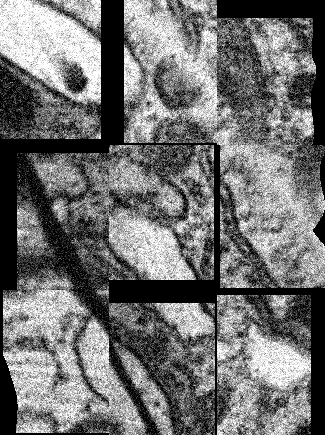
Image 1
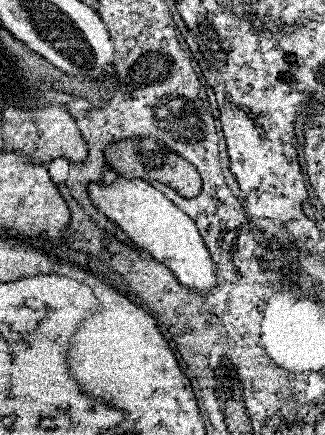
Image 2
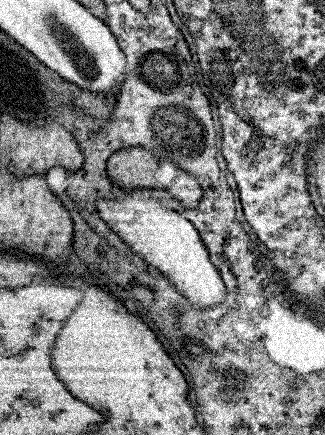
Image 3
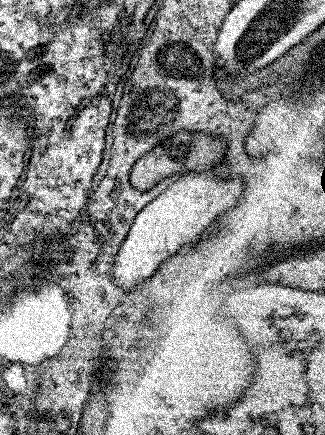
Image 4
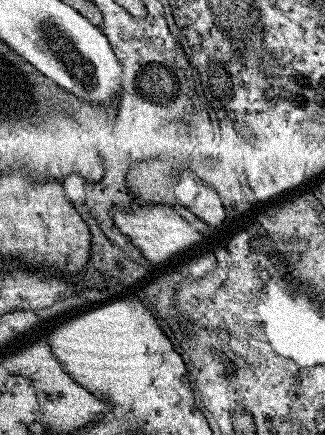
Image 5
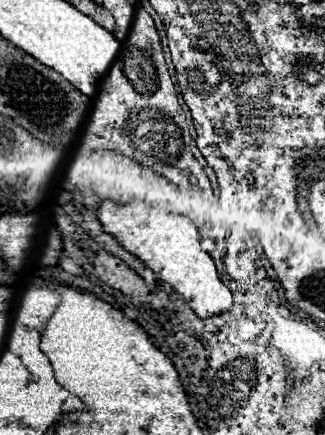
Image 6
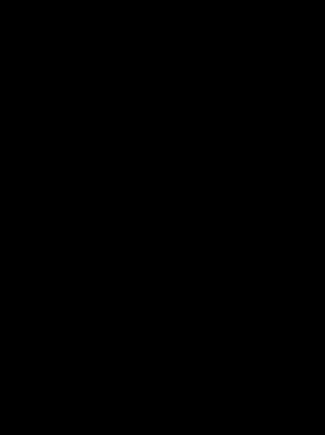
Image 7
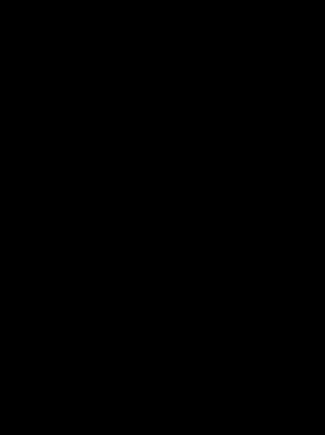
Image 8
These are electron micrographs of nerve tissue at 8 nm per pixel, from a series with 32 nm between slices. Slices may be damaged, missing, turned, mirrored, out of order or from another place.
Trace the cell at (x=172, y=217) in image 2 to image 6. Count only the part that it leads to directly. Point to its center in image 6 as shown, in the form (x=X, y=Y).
(x=173, y=247)

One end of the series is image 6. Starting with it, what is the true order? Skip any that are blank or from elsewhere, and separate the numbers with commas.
6, 1, 3, 5, 4, 2

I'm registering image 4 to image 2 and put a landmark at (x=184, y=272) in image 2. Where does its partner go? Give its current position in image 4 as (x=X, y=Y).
(x=147, y=264)

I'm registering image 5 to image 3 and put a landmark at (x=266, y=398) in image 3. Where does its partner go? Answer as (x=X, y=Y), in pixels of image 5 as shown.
(x=269, y=389)

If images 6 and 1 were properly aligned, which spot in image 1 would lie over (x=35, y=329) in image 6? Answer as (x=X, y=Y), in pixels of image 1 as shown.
(x=72, y=328)

